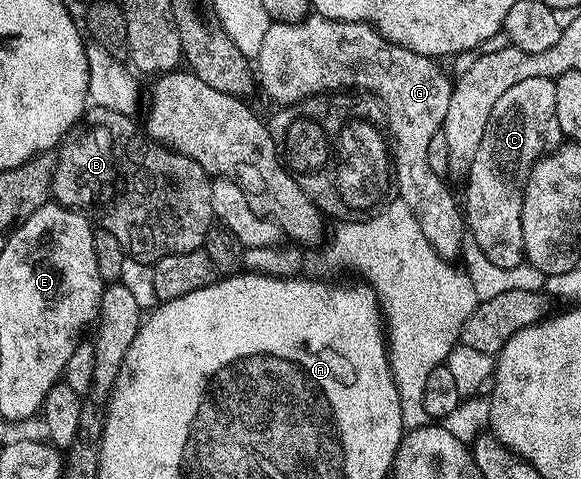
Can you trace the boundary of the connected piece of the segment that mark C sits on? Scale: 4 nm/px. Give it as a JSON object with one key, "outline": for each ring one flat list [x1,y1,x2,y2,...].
{"outline":[[528,78,525,82,516,82,516,86,508,86,504,94,500,94,496,106,492,106,492,114,488,117,488,126,484,126,484,138,480,138,480,146,474,151,470,163,470,171,465,173,466,204,464,200,464,224,468,229,469,239,480,246,484,258,496,266,516,266,524,260,524,230,522,229,522,184,520,178,525,177,543,155,547,147,546,135,556,124,556,86,554,80,548,78]]}

